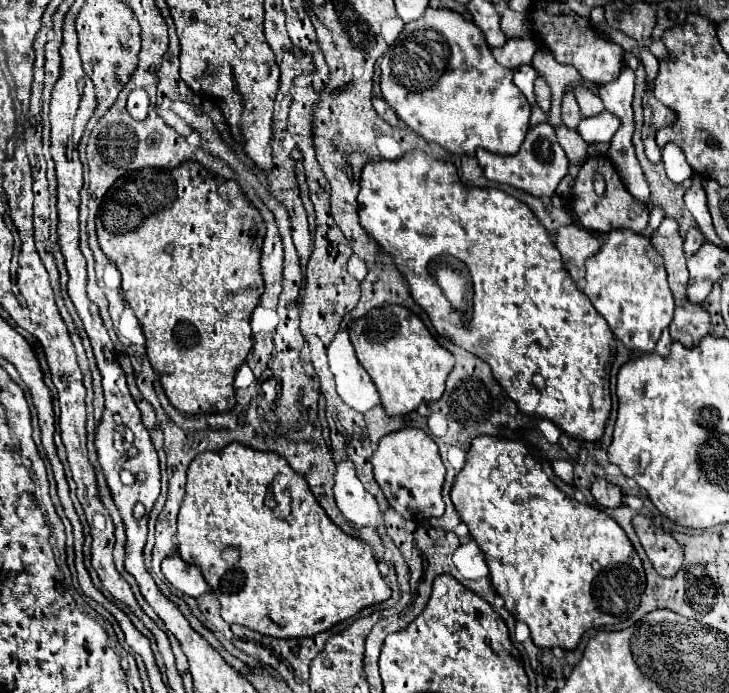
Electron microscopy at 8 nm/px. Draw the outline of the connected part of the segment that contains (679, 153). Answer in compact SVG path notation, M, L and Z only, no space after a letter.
M668 143L664 147L664 167L666 167L666 173L668 177L674 181L674 183L684 183L686 179L692 177L692 167L688 165L688 161L684 159L684 151L680 149L680 145L676 143Z

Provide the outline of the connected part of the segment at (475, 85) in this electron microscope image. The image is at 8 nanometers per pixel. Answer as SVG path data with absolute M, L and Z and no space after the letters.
M428 7L420 19L404 25L398 39L384 53L380 67L382 97L396 111L400 121L404 121L426 141L434 141L454 155L468 157L474 157L478 147L502 155L512 155L520 149L528 131L530 105L524 93L514 85L514 71L504 69L492 57L484 33L472 21L466 21L460 13Z

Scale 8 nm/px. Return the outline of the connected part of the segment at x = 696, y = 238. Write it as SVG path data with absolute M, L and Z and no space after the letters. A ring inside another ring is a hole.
M690 227L688 233L686 233L686 239L684 239L684 251L686 255L692 255L696 253L696 249L704 243L704 235L700 233L698 227Z

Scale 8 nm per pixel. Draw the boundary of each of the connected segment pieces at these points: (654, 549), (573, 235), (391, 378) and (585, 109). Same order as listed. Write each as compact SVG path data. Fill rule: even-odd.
M636 515L632 523L656 573L662 577L674 577L682 565L682 547L678 541L662 527L654 525L650 517Z
M566 225L558 229L556 247L572 281L580 283L584 279L584 261L600 251L600 241L590 231L578 225Z
M384 305L348 325L350 341L360 365L374 381L388 415L406 415L422 403L432 403L444 393L444 383L454 367L450 351L438 345L426 325L410 309Z
M578 87L578 89L574 91L574 95L576 95L578 103L580 103L580 109L582 109L582 115L584 115L584 117L594 117L594 115L600 115L600 113L604 111L602 99L600 99L596 93L592 93L590 89Z

